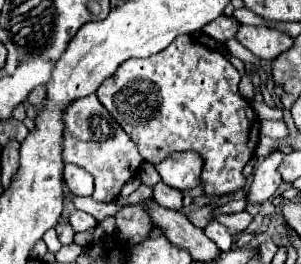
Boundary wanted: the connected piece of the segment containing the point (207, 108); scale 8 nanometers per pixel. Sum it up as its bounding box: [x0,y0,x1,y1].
[96,36,260,198]

